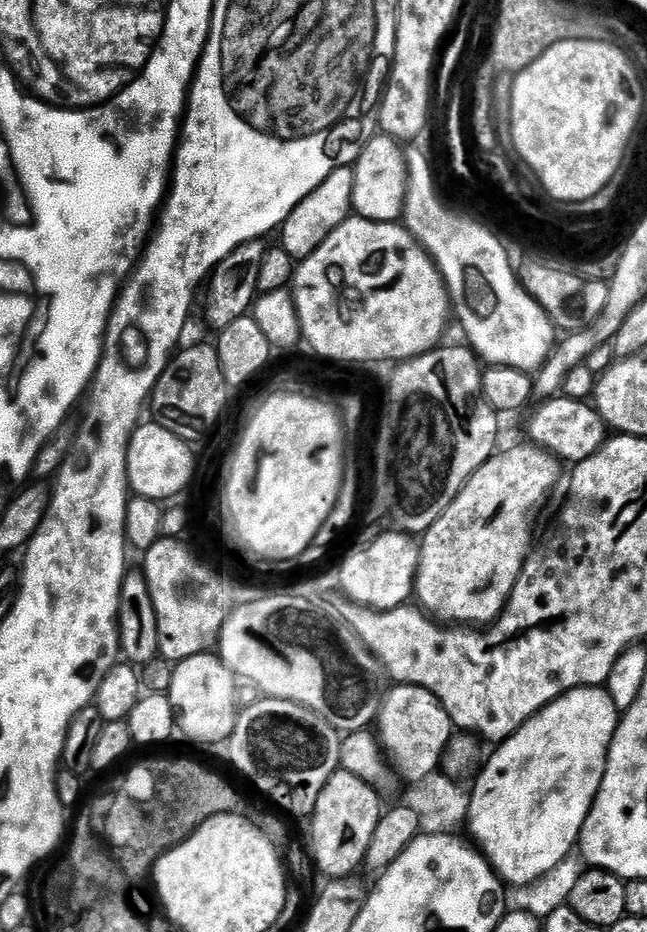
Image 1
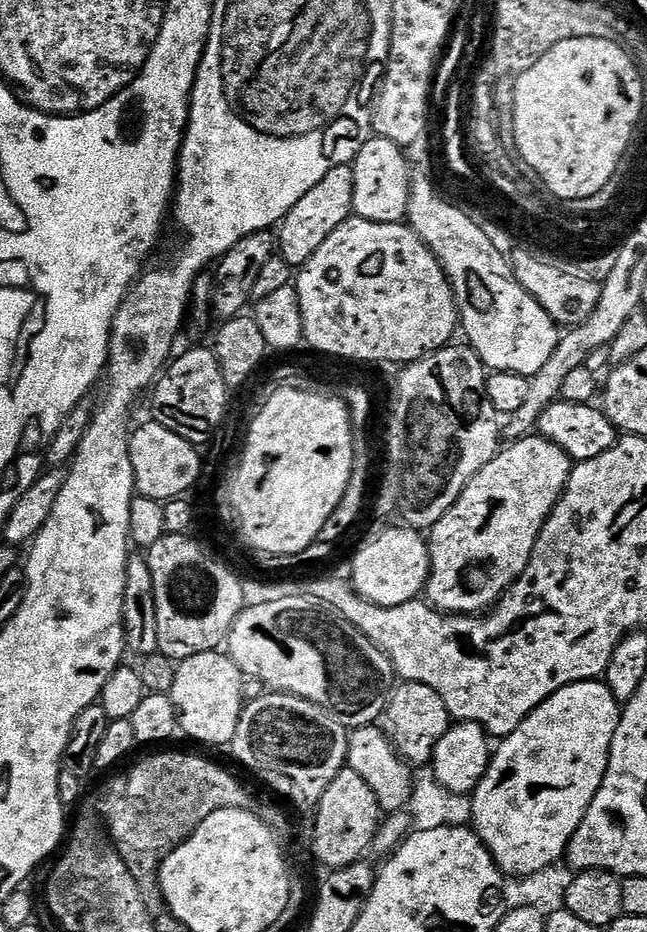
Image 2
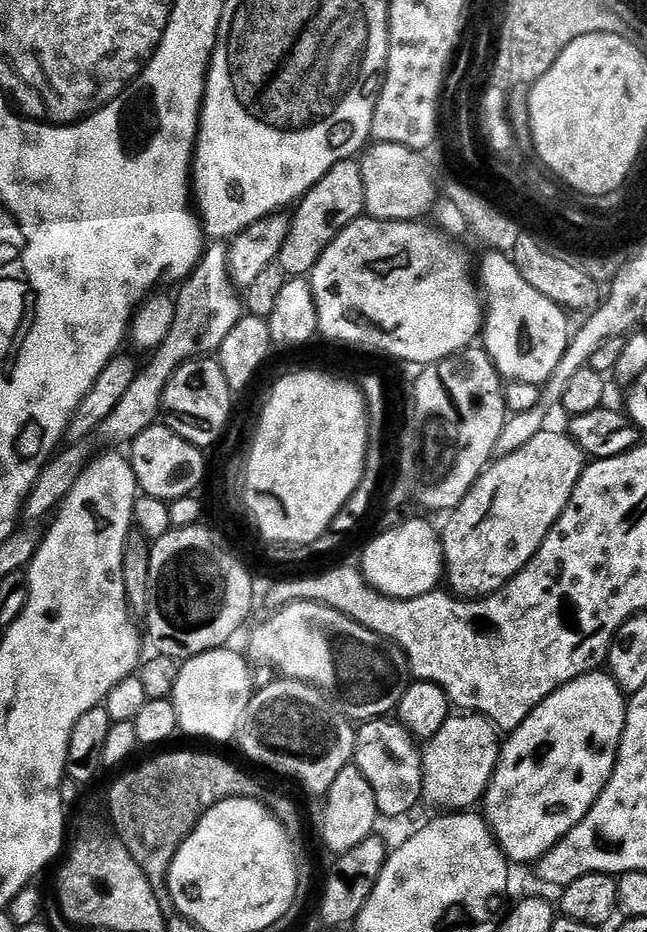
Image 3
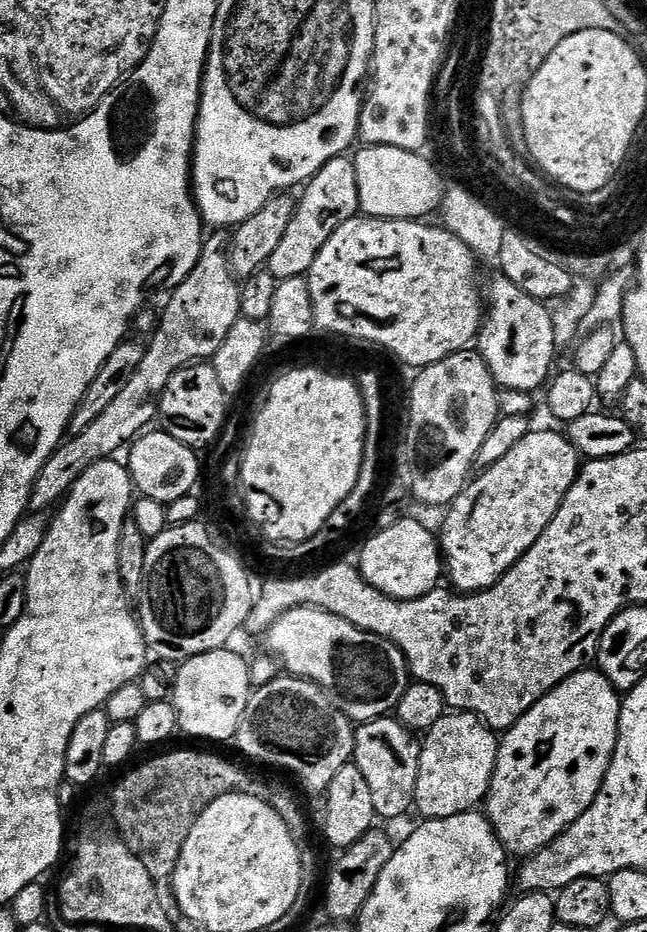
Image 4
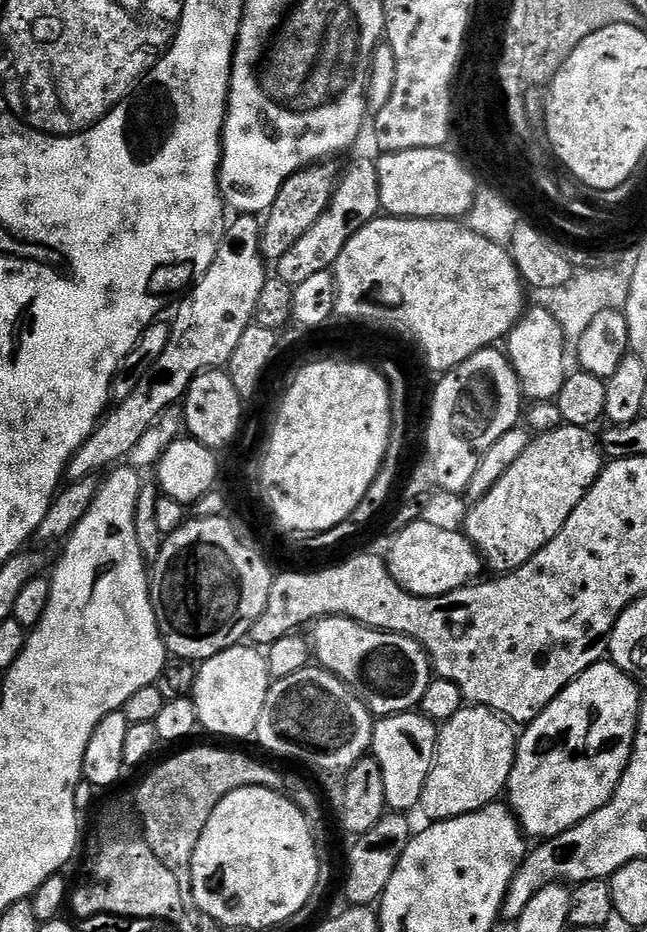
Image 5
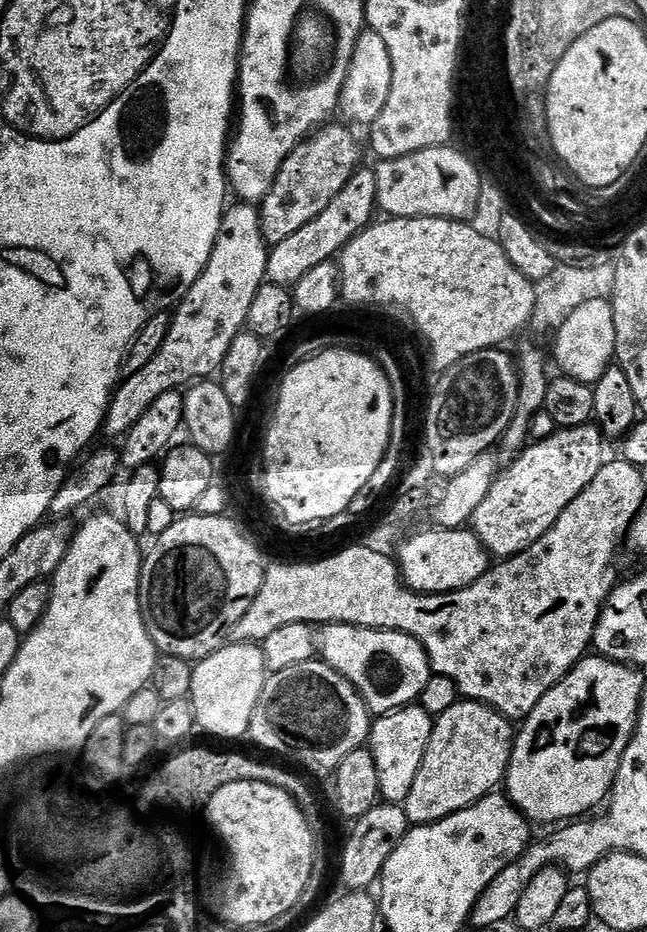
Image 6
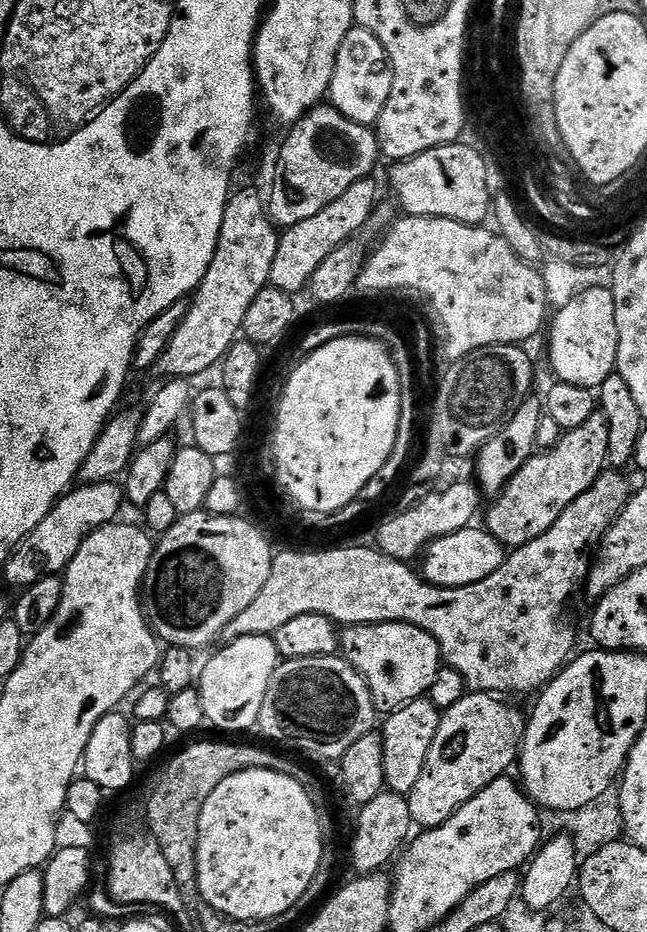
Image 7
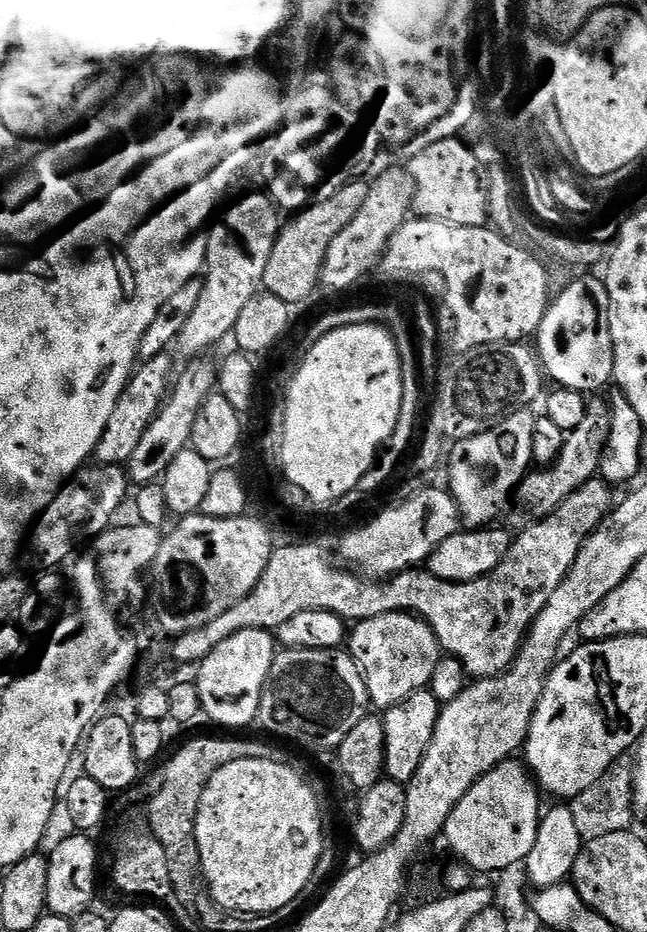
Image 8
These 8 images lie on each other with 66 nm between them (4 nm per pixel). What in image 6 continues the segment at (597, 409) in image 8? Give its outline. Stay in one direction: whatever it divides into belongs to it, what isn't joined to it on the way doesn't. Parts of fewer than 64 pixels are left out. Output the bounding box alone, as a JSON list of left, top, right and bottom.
[470,423,606,558]

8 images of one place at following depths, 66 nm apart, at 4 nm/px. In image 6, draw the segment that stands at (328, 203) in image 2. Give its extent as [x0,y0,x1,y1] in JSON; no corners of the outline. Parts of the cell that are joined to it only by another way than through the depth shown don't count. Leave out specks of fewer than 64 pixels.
[267,167,377,286]

